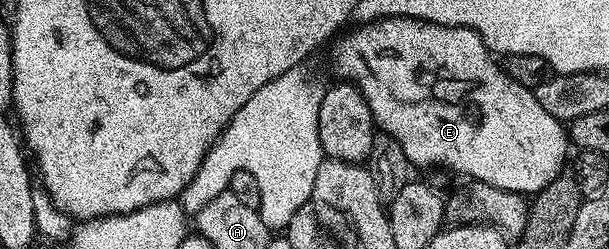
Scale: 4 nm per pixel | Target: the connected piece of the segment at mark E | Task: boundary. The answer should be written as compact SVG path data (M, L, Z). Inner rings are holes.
M410 17L377 19L373 23L364 23L356 28L356 31L348 30L342 37L334 40L335 48L331 51L331 67L339 74L336 76L340 80L355 84L355 88L365 97L373 113L376 128L382 134L393 137L393 141L397 141L401 149L405 149L405 157L409 157L409 161L416 168L448 167L449 170L456 171L459 175L468 175L466 177L468 180L493 185L497 189L517 191L524 197L538 196L539 192L545 189L545 185L549 185L549 181L564 174L566 167L563 166L567 163L567 147L569 148L569 135L564 124L557 117L551 117L545 111L544 106L537 101L532 88L513 81L513 77L505 74L496 56L484 45L483 39L473 29L447 27L444 23L430 23L424 19L410 19Z

